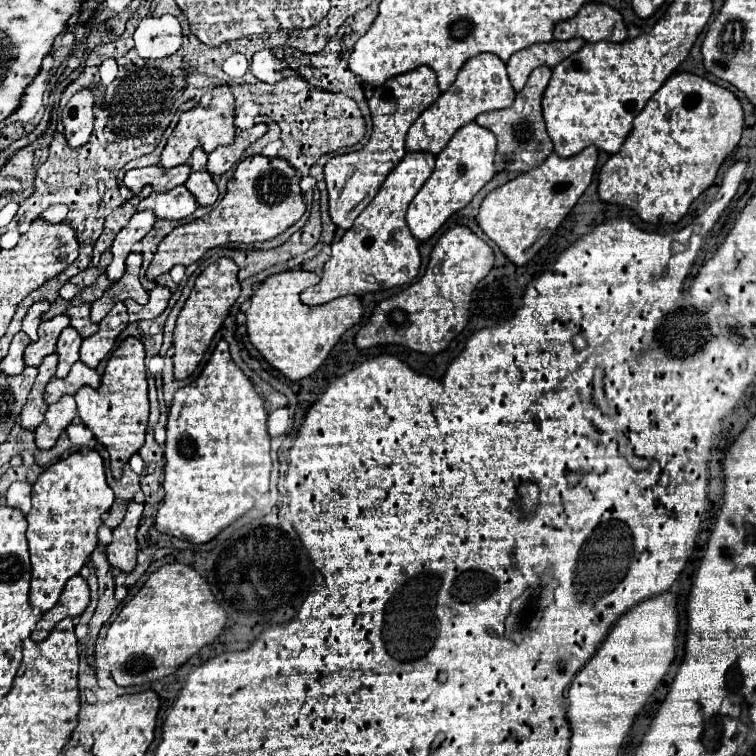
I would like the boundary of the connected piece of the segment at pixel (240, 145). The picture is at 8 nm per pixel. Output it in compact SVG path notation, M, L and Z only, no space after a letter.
M257 123L251 129L241 131L235 141L231 145L225 147L217 147L215 151L209 153L209 163L207 163L207 171L211 175L223 175L225 171L229 171L241 157L241 153L253 143L257 141L261 135L267 133L267 125L265 123Z

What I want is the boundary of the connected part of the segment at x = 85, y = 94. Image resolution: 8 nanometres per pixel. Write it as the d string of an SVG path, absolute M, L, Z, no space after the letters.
M89 89L75 93L65 105L61 119L65 127L67 145L71 149L83 147L93 131L93 93Z

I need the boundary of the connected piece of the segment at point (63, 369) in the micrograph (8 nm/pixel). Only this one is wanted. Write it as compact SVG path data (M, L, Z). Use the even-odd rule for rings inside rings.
M65 327L57 341L57 355L59 355L57 377L67 377L69 369L79 359L79 345L81 345L79 333L73 327Z

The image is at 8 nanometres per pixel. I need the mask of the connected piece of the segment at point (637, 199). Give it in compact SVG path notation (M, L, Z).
M673 73L635 117L633 129L623 141L621 149L601 167L597 193L605 203L631 207L643 221L677 223L689 211L689 205L713 183L717 169L737 147L741 133L743 107L729 89L693 73Z

